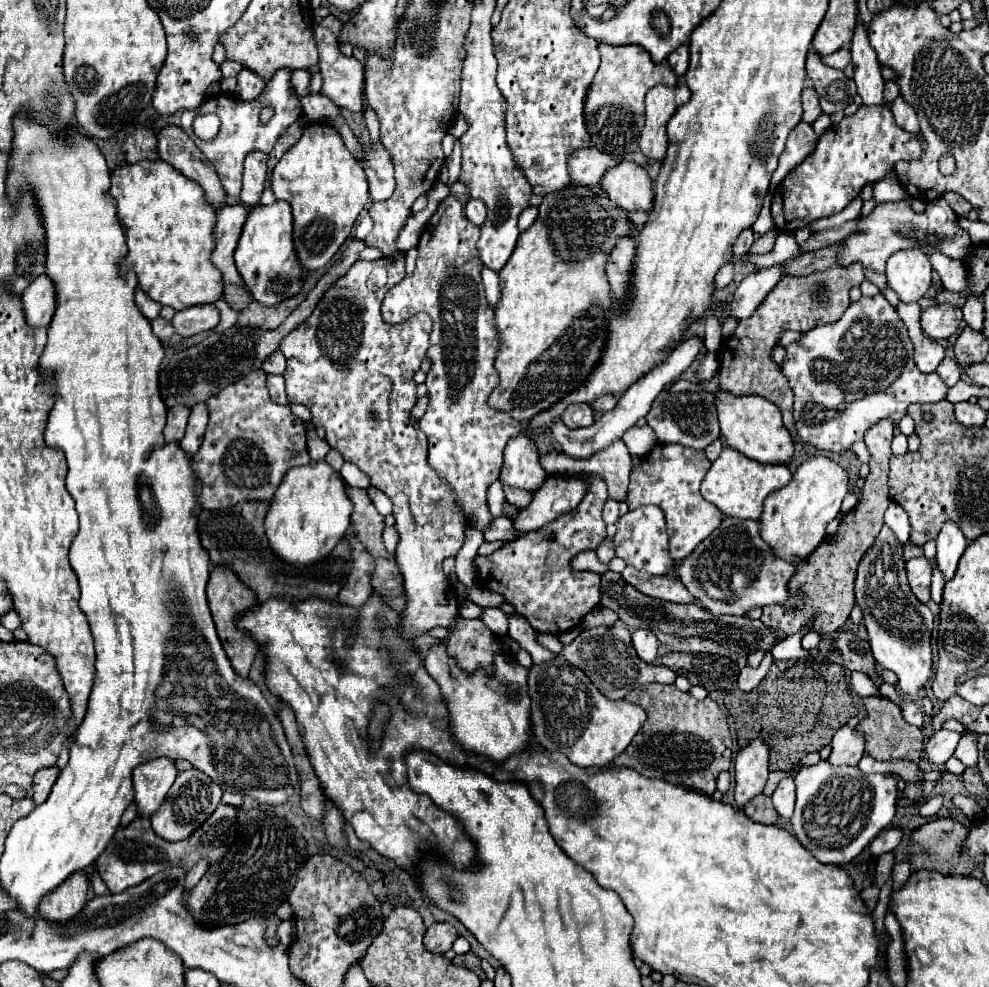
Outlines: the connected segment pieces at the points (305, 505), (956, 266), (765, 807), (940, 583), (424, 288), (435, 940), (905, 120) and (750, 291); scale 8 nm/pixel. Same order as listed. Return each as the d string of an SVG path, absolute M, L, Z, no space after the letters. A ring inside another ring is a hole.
M326 461L292 467L276 489L264 519L272 553L292 567L308 567L324 561L350 527L352 503L344 493L344 481Z
M936 253L936 255L930 255L930 263L932 263L934 271L940 275L940 279L948 291L956 291L956 293L968 291L966 289L968 279L966 279L966 269L964 269L962 261L954 261L942 253Z
M758 795L756 799L752 799L752 803L748 803L748 807L744 807L744 813L762 825L776 825L780 815L776 813L772 801L768 795Z
M932 559L930 563L932 563L932 601L936 601L940 605L942 603L942 587L944 587L946 579L944 579L942 571L938 569L936 559Z
M446 197L438 211L430 217L420 243L418 243L418 259L416 269L412 275L406 275L398 285L394 285L382 303L382 317L388 323L404 323L412 315L424 311L432 317L432 335L430 335L430 373L426 375L428 387L428 409L420 419L420 429L428 437L428 465L446 481L452 489L456 501L454 507L462 513L466 525L486 531L492 523L492 513L486 503L486 489L492 481L498 479L502 467L502 453L510 437L522 431L522 425L514 421L510 415L504 415L492 407L488 407L486 399L490 391L496 387L496 371L494 371L494 357L496 357L496 329L492 321L492 307L486 301L480 269L482 261L478 257L476 243L480 239L480 227L472 225L462 205L454 197Z
M434 923L428 927L426 935L424 935L424 947L430 953L446 953L452 949L454 941L456 941L458 933L450 923Z
M898 95L892 105L890 105L890 111L896 119L896 125L910 131L910 133L920 133L920 127L918 127L918 117L916 117L916 111L912 111L912 107L908 107L908 103L902 99L902 95Z
M772 265L766 269L758 269L742 279L734 293L734 301L730 305L730 311L736 319L750 317L758 305L766 299L766 295L786 277L784 265Z

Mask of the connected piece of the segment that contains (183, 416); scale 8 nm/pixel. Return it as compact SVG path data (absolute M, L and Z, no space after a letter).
M184 405L172 407L168 411L168 423L166 423L166 429L164 429L166 441L180 441L184 437L188 417L190 417L190 407L184 407Z

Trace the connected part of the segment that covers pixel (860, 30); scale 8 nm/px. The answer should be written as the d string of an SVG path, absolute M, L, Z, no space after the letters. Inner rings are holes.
M862 25L856 27L850 53L856 69L854 81L858 87L858 95L862 97L862 105L864 107L884 105L884 79L880 75L880 61L876 59L876 53L868 43L868 35Z

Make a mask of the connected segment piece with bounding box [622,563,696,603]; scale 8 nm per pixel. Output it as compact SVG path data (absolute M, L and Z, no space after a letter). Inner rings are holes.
M674 563L670 573L666 575L650 575L644 571L638 571L634 567L626 567L622 571L622 577L642 591L648 597L656 597L662 601L672 601L672 603L696 603L696 597L684 587L684 583L678 577L678 567L680 563Z

